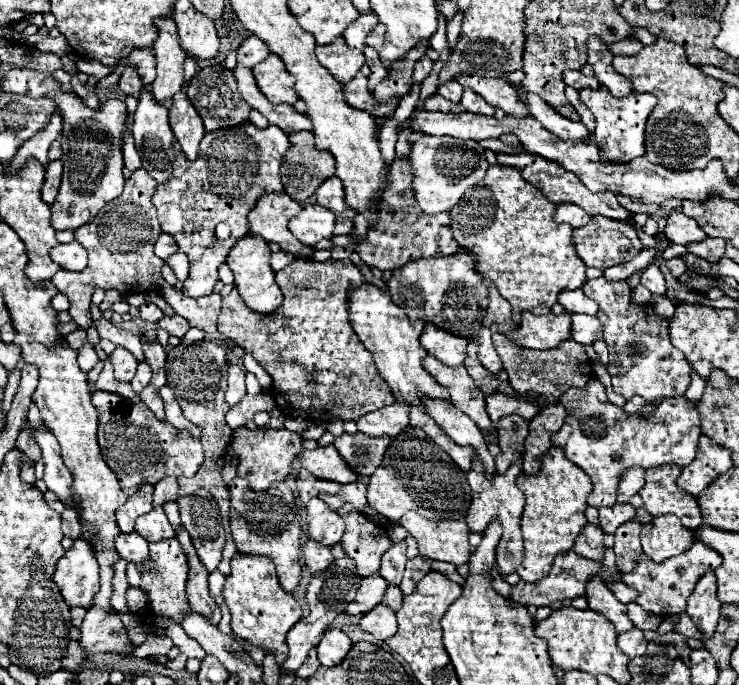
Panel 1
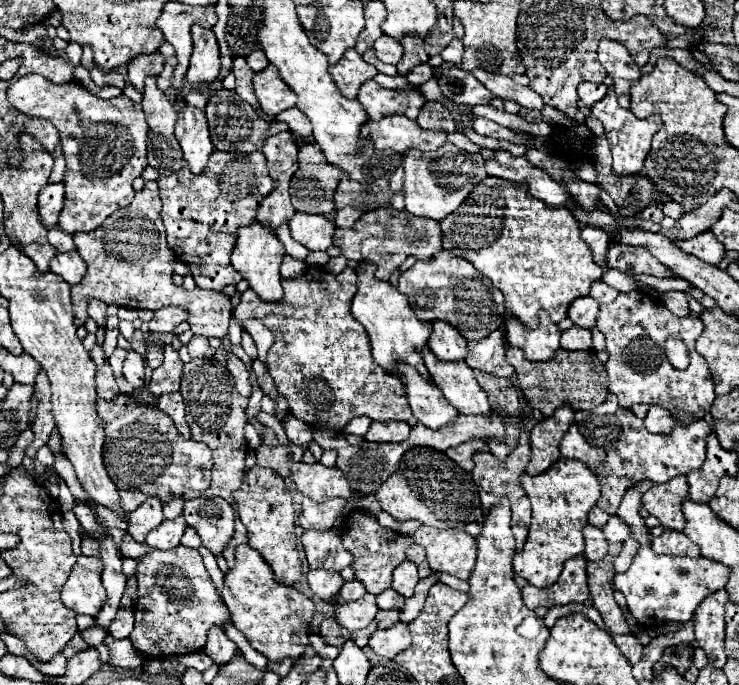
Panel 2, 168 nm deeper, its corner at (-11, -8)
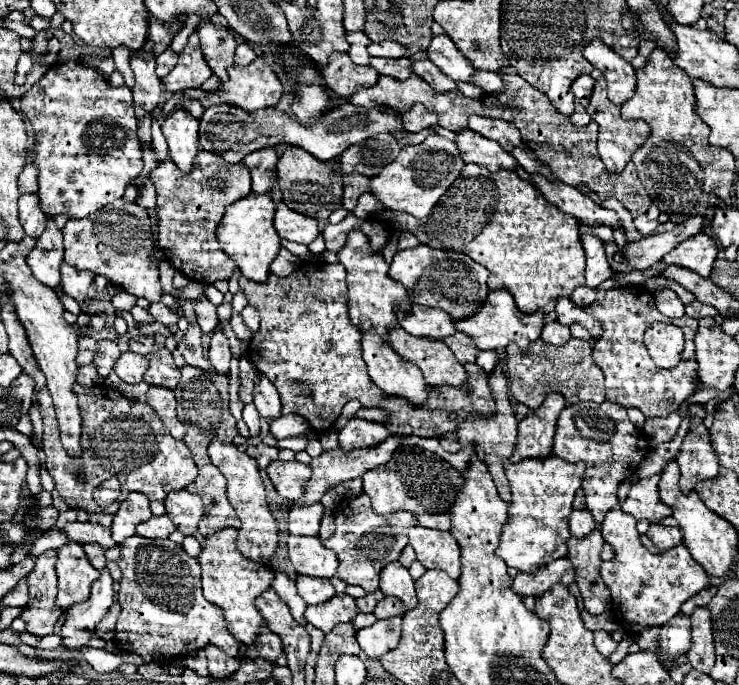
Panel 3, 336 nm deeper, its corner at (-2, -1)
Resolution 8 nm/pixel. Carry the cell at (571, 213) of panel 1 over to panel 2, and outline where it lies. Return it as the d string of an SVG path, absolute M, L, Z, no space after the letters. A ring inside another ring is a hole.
M584 226L582 228L582 238L586 240L586 244L590 246L592 250L592 256L594 256L594 262L604 268L604 272L608 270L608 246L610 246L610 240L608 240L608 234L606 232L600 232L598 228L590 228L590 226Z

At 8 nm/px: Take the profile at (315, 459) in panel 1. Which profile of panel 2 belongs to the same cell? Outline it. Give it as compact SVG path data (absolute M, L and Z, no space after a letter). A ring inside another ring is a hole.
M296 462L290 466L290 476L304 496L326 502L330 498L348 498L350 486L344 480L342 472L336 472L336 468L326 468L320 462L316 464L302 464Z

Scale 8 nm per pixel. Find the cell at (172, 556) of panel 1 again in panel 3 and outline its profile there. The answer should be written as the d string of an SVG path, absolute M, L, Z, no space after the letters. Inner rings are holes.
M139 535L127 537L121 543L121 559L117 561L119 569L123 571L121 589L119 589L119 603L121 603L121 615L117 619L115 627L115 645L119 651L125 653L137 653L145 661L171 661L171 657L187 657L197 649L203 649L205 645L217 645L221 647L229 657L237 657L241 643L231 637L227 631L227 625L223 621L223 611L217 605L211 605L205 601L199 585L201 569L199 561L189 557L181 545L173 543L171 539L159 539L151 541Z

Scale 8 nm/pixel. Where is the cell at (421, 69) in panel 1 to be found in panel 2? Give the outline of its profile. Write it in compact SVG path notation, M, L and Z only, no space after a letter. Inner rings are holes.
M420 64L416 68L412 68L408 74L406 74L406 80L414 86L422 86L424 82L428 82L432 78L432 68L428 64Z

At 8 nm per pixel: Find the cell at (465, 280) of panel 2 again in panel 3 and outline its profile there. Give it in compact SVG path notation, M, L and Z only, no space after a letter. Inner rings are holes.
M427 245L397 251L389 269L389 277L399 281L407 289L411 303L425 307L439 307L445 313L449 313L455 321L479 313L489 295L487 287L489 273L485 267L479 267L463 253L435 251Z

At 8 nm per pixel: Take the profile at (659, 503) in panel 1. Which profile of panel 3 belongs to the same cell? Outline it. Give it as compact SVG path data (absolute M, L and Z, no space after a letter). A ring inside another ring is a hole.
M653 475L647 479L639 479L631 489L621 505L621 509L629 515L633 515L637 521L647 519L651 523L661 521L671 515L671 507L665 505L659 497L659 479L661 475Z

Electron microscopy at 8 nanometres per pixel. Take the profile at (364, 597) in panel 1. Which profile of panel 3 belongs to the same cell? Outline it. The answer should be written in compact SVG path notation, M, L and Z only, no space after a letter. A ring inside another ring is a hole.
M341 593L341 595L335 595L331 601L325 601L323 605L307 607L305 617L307 617L307 623L315 625L323 633L329 633L337 623L355 619L357 613L359 613L357 599L349 597L347 593Z

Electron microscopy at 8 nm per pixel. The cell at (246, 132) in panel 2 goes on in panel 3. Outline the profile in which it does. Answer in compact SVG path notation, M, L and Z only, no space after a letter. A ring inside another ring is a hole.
M351 103L331 109L313 125L301 125L299 121L293 121L289 115L277 111L275 107L247 113L243 109L235 109L233 105L213 105L211 109L203 111L201 125L199 125L199 143L203 151L219 153L227 157L229 163L239 163L247 153L259 151L269 145L279 145L279 143L299 145L305 151L309 151L313 157L319 157L321 161L329 161L341 155L351 145L365 141L367 137L373 137L379 133L397 133L397 131L405 131L399 113L391 113L389 109L383 111L383 109L355 107Z

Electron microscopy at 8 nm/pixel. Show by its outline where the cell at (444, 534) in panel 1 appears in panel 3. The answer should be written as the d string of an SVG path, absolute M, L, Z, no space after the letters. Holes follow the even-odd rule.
M415 525L409 529L409 543L425 569L443 569L449 577L459 577L459 543L453 539L451 531Z

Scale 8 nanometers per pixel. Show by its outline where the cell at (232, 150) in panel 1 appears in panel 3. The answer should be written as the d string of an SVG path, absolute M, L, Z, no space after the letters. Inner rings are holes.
M199 151L191 173L179 173L179 167L171 159L165 159L151 171L151 179L157 189L157 245L167 261L185 277L205 285L217 279L229 279L235 271L235 263L221 251L215 239L215 227L227 205L251 193L247 165L243 165L243 161L231 165L215 153Z

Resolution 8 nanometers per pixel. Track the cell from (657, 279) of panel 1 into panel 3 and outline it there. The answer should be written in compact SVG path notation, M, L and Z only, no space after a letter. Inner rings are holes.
M661 289L661 291L657 291L655 295L655 305L657 305L657 309L665 315L665 317L683 317L685 315L685 305L683 305L683 301L679 299L679 295L677 293L673 293L671 289Z

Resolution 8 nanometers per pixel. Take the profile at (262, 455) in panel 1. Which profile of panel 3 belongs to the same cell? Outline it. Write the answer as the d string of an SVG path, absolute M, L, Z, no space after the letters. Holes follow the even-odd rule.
M259 443L259 445L249 445L247 447L247 455L257 461L259 469L265 469L271 461L275 461L279 457L279 449L277 447L267 447L267 445Z

